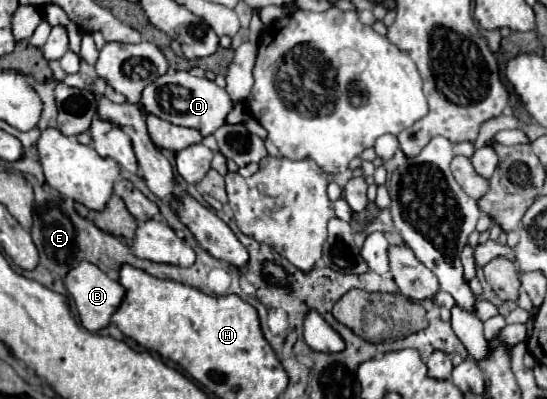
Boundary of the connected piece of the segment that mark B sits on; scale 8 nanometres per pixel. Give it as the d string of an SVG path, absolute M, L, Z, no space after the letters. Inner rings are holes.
M82 261L78 263L64 279L66 289L72 293L78 313L80 313L80 321L88 331L100 331L104 327L110 325L110 317L116 313L116 309L120 307L126 291L118 281L112 281L106 273L102 273L94 263Z

